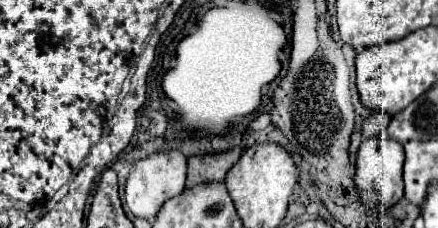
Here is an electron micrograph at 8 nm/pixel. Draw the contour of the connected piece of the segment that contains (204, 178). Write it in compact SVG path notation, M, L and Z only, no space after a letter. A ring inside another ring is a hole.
M226 151L218 155L202 155L202 157L190 157L188 159L188 177L186 177L186 189L192 189L196 185L204 183L220 183L224 181L226 173L234 167L234 163L240 159L240 151Z

